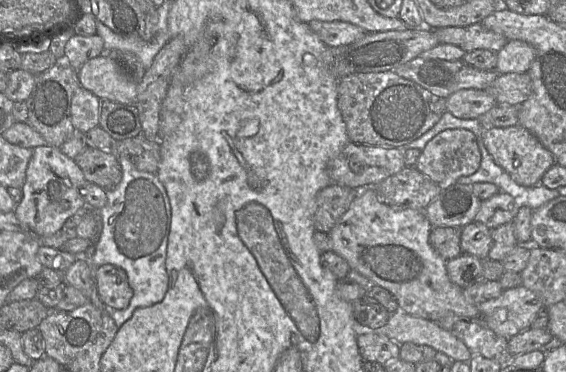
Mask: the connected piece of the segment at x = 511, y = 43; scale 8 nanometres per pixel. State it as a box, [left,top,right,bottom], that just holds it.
[496,40,536,73]

